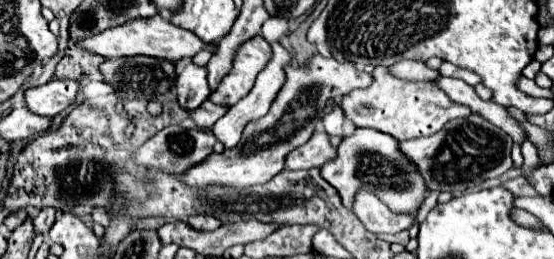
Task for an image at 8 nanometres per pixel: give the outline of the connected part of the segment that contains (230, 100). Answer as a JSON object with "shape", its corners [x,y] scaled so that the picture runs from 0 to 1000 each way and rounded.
{"shape":[[[466,135],[444,158],[430,189],[419,274],[408,290],[408,305],[401,305],[401,367],[397,367],[394,405],[419,413],[437,375],[444,375],[451,344],[458,336],[458,305],[466,274],[473,274],[480,243],[487,236],[487,212],[491,212],[487,174],[480,166],[477,143]]]}

